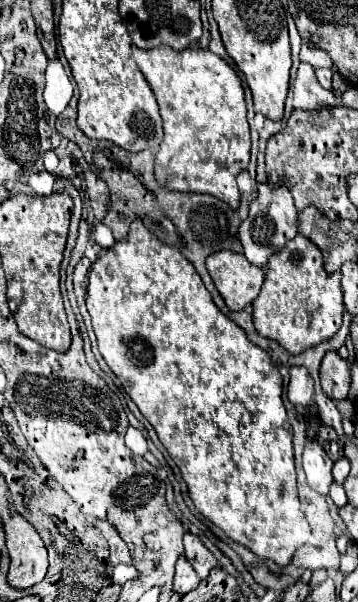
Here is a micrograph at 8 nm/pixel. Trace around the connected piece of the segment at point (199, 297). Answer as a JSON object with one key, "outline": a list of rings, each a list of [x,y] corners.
{"outline":[[[136,218],[130,224],[130,232],[126,238],[118,240],[112,248],[106,250],[106,254],[102,254],[92,264],[92,270],[88,274],[86,306],[88,306],[92,326],[94,326],[94,332],[98,338],[100,354],[104,356],[108,368],[122,382],[122,388],[132,398],[132,402],[138,406],[142,416],[154,426],[160,442],[164,444],[164,448],[168,450],[168,454],[172,456],[176,466],[180,468],[182,478],[188,486],[190,498],[192,498],[194,506],[198,508],[198,512],[204,518],[208,518],[210,522],[214,522],[218,528],[222,528],[228,538],[232,538],[234,542],[252,550],[258,558],[268,558],[268,560],[274,560],[278,566],[286,566],[292,560],[294,552],[306,542],[306,526],[300,524],[302,518],[300,518],[300,502],[298,502],[298,492],[296,492],[292,430],[290,430],[290,426],[286,426],[288,416],[286,416],[286,408],[280,398],[282,396],[282,376],[280,376],[278,368],[272,364],[270,354],[266,350],[258,348],[256,344],[252,344],[246,338],[244,330],[218,310],[210,292],[206,290],[204,282],[200,280],[196,268],[190,266],[190,262],[182,256],[182,252],[178,252],[178,248],[160,242],[154,236],[154,232],[150,232],[144,226],[144,222],[140,218]]]}

